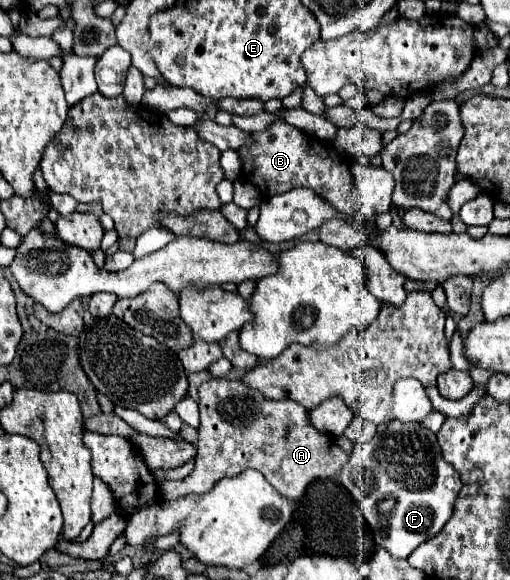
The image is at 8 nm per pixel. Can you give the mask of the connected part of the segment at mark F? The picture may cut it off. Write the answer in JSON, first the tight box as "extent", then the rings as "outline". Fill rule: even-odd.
{"extent":[342,421,462,559],"outline":[[[392,421],[380,425],[372,441],[356,445],[342,467],[342,485],[358,499],[376,545],[388,549],[396,559],[406,559],[450,519],[462,481],[460,473],[444,461],[436,433],[422,423]]]}

